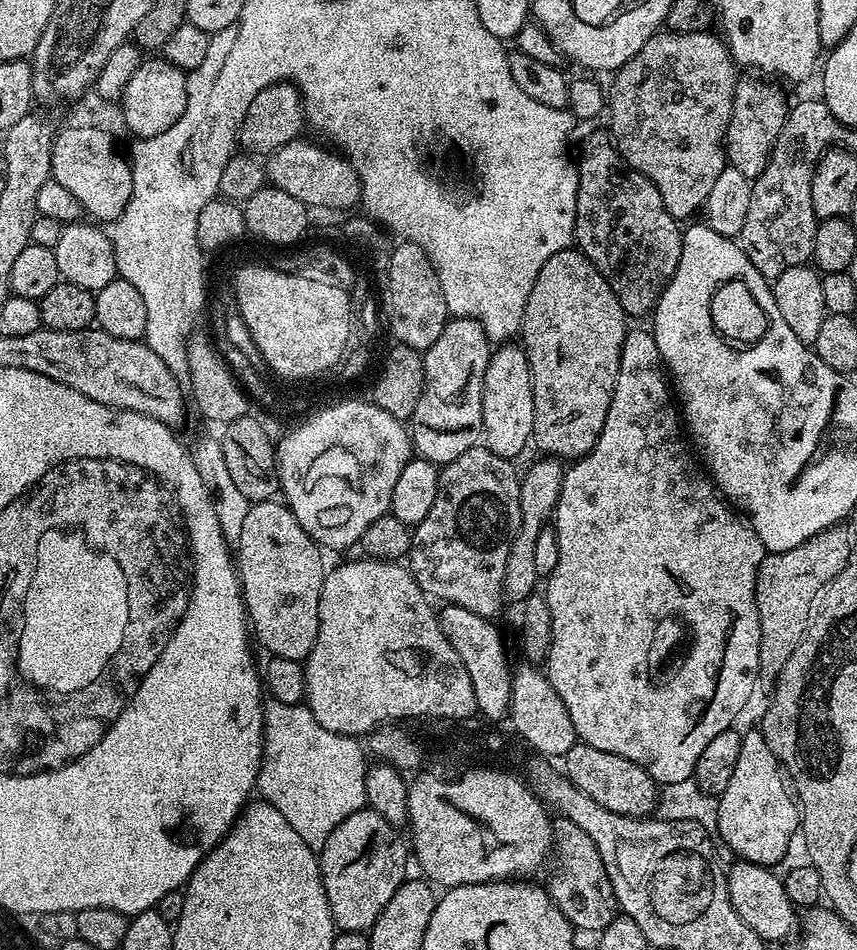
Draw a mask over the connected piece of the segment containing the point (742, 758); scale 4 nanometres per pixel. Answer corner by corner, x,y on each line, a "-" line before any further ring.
759,730
741,735
738,763
718,801
719,839
725,846
751,864
776,866
787,854
792,835
797,835
798,804
786,783
780,759
766,746
766,738

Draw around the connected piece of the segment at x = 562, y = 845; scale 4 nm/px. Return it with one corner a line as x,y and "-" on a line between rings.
563,818
552,820
552,851
551,855
556,856
556,873
552,876
552,881
546,884
546,891
552,900
558,906
558,910
562,910
562,914
570,921
573,929
584,932
593,932
599,934
604,931
606,926
610,926
610,922
616,919
618,915
618,905
616,903
616,895
610,886
610,878
606,874
606,866
602,866
602,854
598,854
598,846
594,846
594,842
590,838
590,834
586,834
586,830
582,830
579,826
574,826
574,822

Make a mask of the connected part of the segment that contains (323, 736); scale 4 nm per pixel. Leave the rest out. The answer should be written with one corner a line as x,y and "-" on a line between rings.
269,699
264,706
264,757
256,779
259,799
274,806
310,850
320,853
334,826
367,805
365,749
354,736
334,734
314,719
303,703
286,704

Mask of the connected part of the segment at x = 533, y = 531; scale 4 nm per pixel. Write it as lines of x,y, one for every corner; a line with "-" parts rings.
539,458
520,476
520,531
517,532
510,554
506,558
504,571
504,595
509,601
519,602
537,591
536,583
541,579
534,567
534,549
541,531
553,519
560,487
564,481
565,465
556,458

